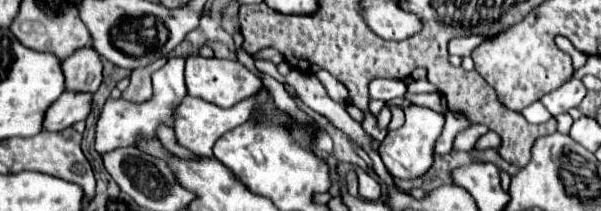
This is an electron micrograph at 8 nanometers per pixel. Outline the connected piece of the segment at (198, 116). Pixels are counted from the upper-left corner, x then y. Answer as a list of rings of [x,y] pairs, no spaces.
[[[262,87],[258,94],[236,103],[234,107],[230,109],[222,109],[218,105],[212,105],[208,101],[202,101],[202,99],[196,99],[196,97],[184,97],[184,101],[180,103],[178,107],[178,119],[174,123],[174,131],[176,131],[176,137],[178,137],[178,143],[184,145],[186,149],[194,151],[196,155],[200,157],[212,157],[212,147],[214,143],[224,135],[228,133],[230,129],[246,123],[252,115],[252,109],[254,105],[258,103],[260,97],[270,97],[270,91],[267,88]]]

